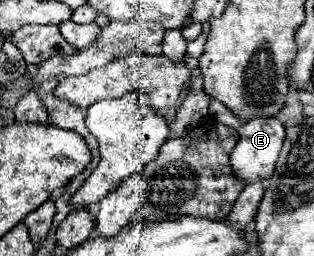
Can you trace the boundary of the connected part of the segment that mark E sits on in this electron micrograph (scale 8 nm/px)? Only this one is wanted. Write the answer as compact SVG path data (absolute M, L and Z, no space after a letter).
M217 100L211 102L209 112L221 124L227 124L227 126L231 126L231 128L235 128L239 132L239 140L237 140L237 144L235 144L235 148L231 152L233 174L243 178L245 182L255 182L255 180L269 178L273 174L273 170L275 170L275 162L277 162L277 156L279 156L283 140L285 140L285 126L277 118L255 118L255 120L247 120L243 124L243 122L239 122L239 118L231 110L221 106Z

